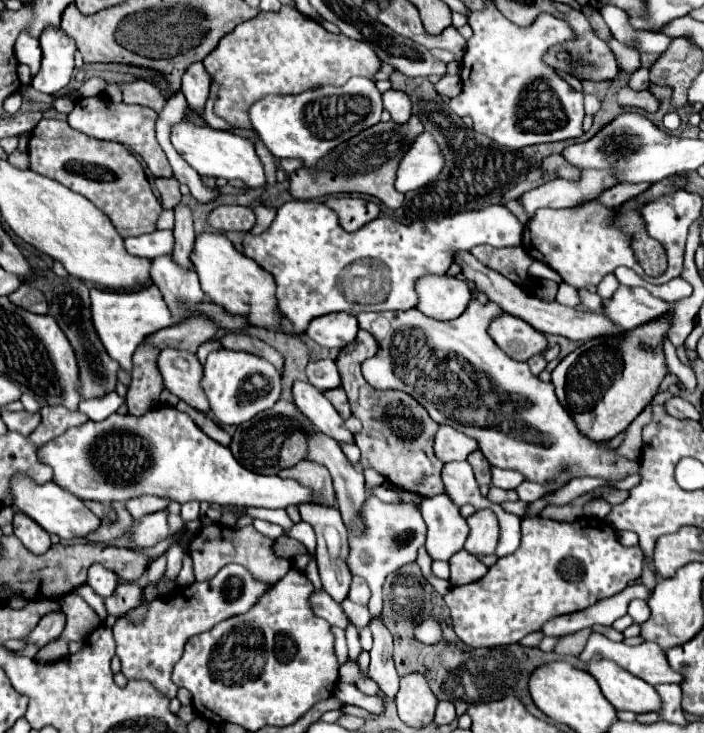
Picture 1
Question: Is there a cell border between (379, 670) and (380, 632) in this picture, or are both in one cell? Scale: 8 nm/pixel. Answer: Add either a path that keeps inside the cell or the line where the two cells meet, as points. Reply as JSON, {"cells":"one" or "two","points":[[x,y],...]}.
{"cells":"one","points":[[377,651]]}

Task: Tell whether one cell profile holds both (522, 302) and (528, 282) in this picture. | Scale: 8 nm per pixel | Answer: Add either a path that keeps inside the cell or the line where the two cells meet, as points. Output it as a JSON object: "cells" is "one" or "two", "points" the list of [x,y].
{"cells":"two","points":[[469,251],[482,265],[497,271],[500,275],[510,279],[511,282],[532,293]]}

